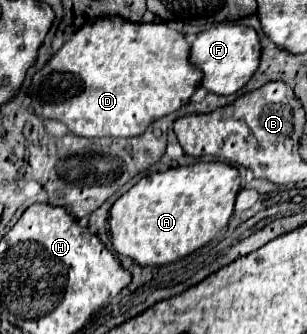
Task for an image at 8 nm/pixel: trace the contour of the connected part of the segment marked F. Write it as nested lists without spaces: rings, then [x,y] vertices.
[[[220,24],[210,30],[204,30],[196,36],[190,48],[190,62],[204,72],[202,86],[208,92],[222,96],[230,96],[242,90],[250,82],[250,78],[258,72],[260,58],[262,58],[262,44],[258,32],[242,24]]]

